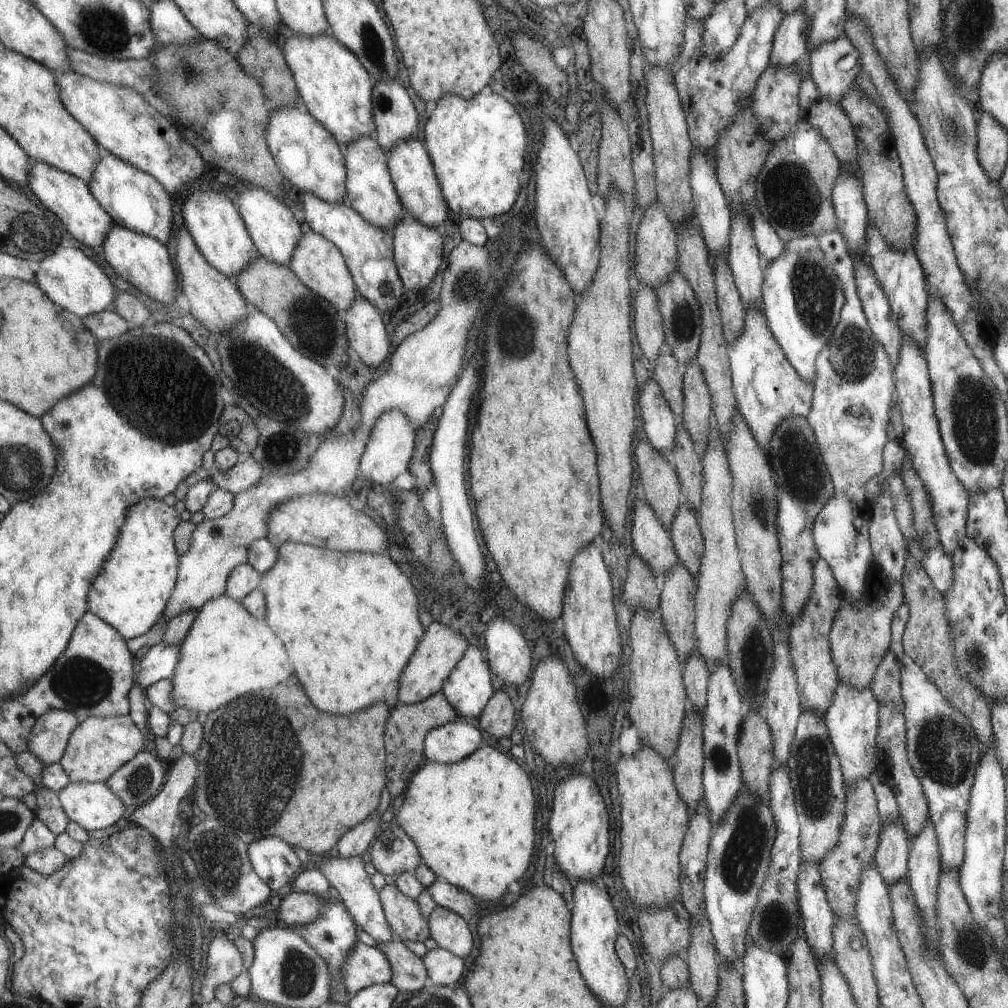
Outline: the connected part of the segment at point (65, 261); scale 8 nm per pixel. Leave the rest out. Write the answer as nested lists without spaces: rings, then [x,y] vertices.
[[[63,248],[45,258],[41,263],[36,265],[37,284],[43,288],[46,294],[62,308],[77,314],[82,319],[91,314],[99,314],[115,306],[117,298],[117,287],[113,286],[111,278],[105,274],[103,268],[96,264],[92,258],[85,256],[81,248]]]

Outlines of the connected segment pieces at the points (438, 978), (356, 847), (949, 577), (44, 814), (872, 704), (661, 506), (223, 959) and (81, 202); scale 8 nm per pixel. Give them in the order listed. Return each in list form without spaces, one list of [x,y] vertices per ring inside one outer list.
[[[440,947],[427,951],[423,956],[428,972],[427,980],[438,986],[462,982],[463,971],[466,971],[463,961],[459,956]]]
[[[373,810],[373,814],[369,814],[369,818],[365,818],[365,822],[359,822],[357,826],[353,826],[336,843],[333,853],[339,858],[360,857],[363,855],[377,829],[382,828],[379,824],[379,818],[379,812]]]
[[[937,541],[933,548],[925,550],[921,567],[932,580],[933,587],[942,593],[948,593],[953,586],[953,564],[950,554],[943,550],[943,546]]]
[[[43,787],[36,793],[38,804],[35,808],[36,816],[45,822],[45,826],[55,835],[66,833],[72,822],[65,812],[59,792]]]
[[[839,682],[833,694],[832,706],[822,717],[828,728],[828,739],[835,748],[840,770],[843,772],[844,786],[851,786],[859,778],[868,778],[877,768],[876,735],[879,733],[879,704],[876,696],[867,687],[857,690]]]
[[[643,437],[638,440],[633,452],[633,458],[637,462],[638,478],[643,487],[643,496],[647,504],[651,504],[651,510],[655,510],[655,516],[665,530],[672,526],[676,517],[677,496],[679,496],[679,482],[677,474],[669,468],[669,464],[659,456],[657,448],[647,442]]]
[[[212,933],[212,937],[207,946],[202,987],[198,992],[198,1001],[202,1003],[214,1000],[215,986],[228,984],[244,971],[241,956],[232,940],[221,934]]]
[[[35,161],[32,174],[29,176],[29,184],[31,192],[38,198],[38,201],[46,209],[53,210],[53,213],[65,222],[66,230],[69,230],[73,238],[95,251],[103,248],[105,238],[108,238],[109,230],[115,226],[116,222],[93,196],[85,180],[59,170],[55,166],[49,166],[47,162]]]

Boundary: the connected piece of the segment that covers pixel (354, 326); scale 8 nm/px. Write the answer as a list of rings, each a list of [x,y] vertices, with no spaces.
[[[358,294],[345,310],[349,349],[371,368],[377,368],[389,358],[389,338],[377,312],[372,303]]]

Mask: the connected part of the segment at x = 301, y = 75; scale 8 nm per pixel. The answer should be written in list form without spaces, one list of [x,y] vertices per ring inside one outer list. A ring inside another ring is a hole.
[[[296,34],[284,40],[283,51],[285,62],[288,63],[292,77],[296,81],[300,104],[313,118],[323,124],[329,134],[333,134],[333,139],[341,142],[341,145],[345,145],[355,138],[372,135],[376,129],[375,120],[372,118],[372,88],[374,83],[356,55],[346,46],[338,43],[331,34],[312,37],[302,37]]]

